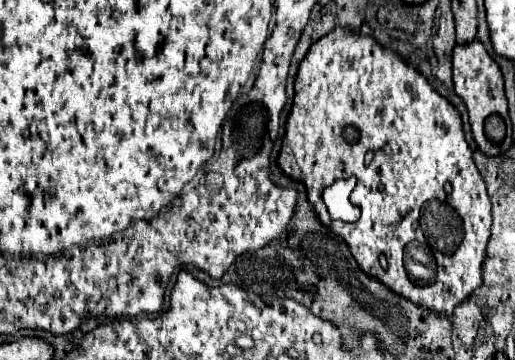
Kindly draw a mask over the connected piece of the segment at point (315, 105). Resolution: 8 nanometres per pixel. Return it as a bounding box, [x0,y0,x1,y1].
[276,26,492,318]

